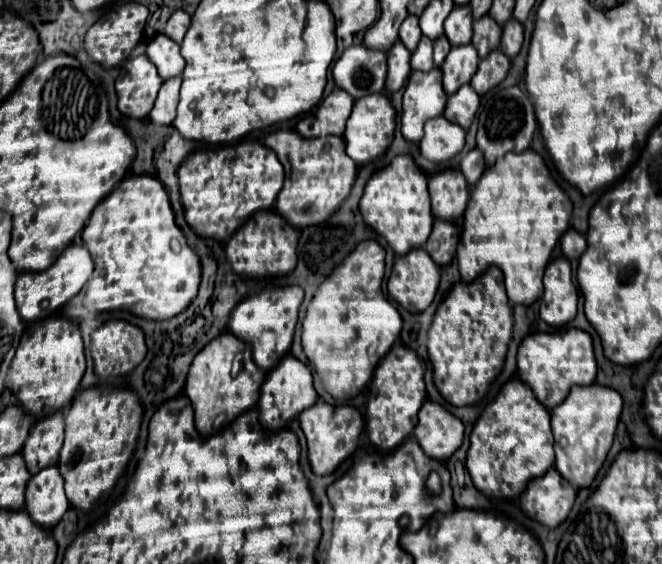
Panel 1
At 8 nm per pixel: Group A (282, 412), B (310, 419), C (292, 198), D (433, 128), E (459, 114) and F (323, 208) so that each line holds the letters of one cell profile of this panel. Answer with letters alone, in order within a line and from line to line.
A
B
C F
D
E

